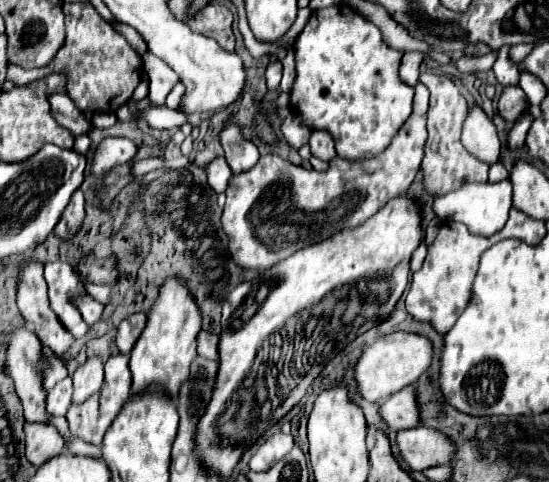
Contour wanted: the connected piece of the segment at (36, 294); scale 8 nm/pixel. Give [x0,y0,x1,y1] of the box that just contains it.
[18,262,76,356]

